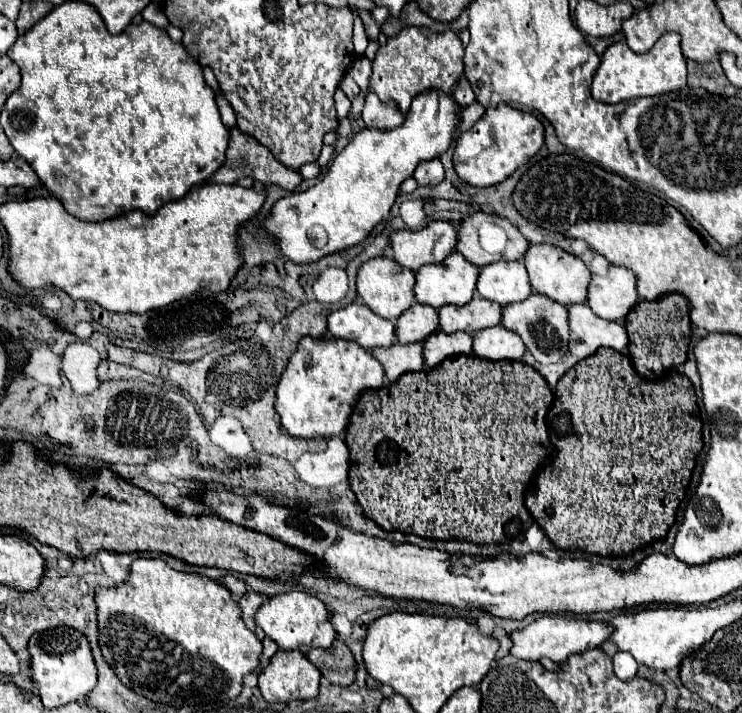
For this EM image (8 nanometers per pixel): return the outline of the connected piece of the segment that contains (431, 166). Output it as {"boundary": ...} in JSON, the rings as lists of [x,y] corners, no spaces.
{"boundary":[[[438,158],[422,162],[416,168],[414,178],[416,178],[418,186],[436,186],[436,184],[440,184],[444,180],[444,166],[442,166],[442,162]]]}

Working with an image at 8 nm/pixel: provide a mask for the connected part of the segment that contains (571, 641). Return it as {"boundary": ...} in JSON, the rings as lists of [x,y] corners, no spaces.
{"boundary":[[[542,614],[538,620],[528,624],[522,630],[514,630],[510,634],[512,640],[512,656],[522,660],[540,660],[550,658],[556,664],[566,662],[572,654],[580,654],[584,650],[592,650],[608,640],[610,626],[606,622],[590,622],[584,618],[572,618],[572,616],[554,616],[554,614]]]}

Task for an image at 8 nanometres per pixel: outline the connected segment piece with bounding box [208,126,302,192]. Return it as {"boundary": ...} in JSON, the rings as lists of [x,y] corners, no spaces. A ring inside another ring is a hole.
{"boundary":[[[236,126],[234,128],[228,128],[230,130],[230,148],[226,152],[226,164],[222,164],[222,168],[208,180],[208,182],[216,182],[216,184],[234,184],[238,182],[240,178],[252,178],[264,186],[270,186],[270,184],[276,184],[288,192],[292,192],[294,188],[300,186],[302,182],[302,176],[298,170],[290,170],[286,166],[282,166],[272,154],[270,150],[266,150],[262,144],[254,142],[250,138],[250,134],[242,134],[242,130],[238,130]]]}

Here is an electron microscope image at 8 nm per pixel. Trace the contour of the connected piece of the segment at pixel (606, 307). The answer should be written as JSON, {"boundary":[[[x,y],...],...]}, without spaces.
{"boundary":[[[610,266],[606,276],[592,276],[588,306],[596,316],[624,324],[626,314],[630,314],[638,302],[634,272],[622,266]]]}

